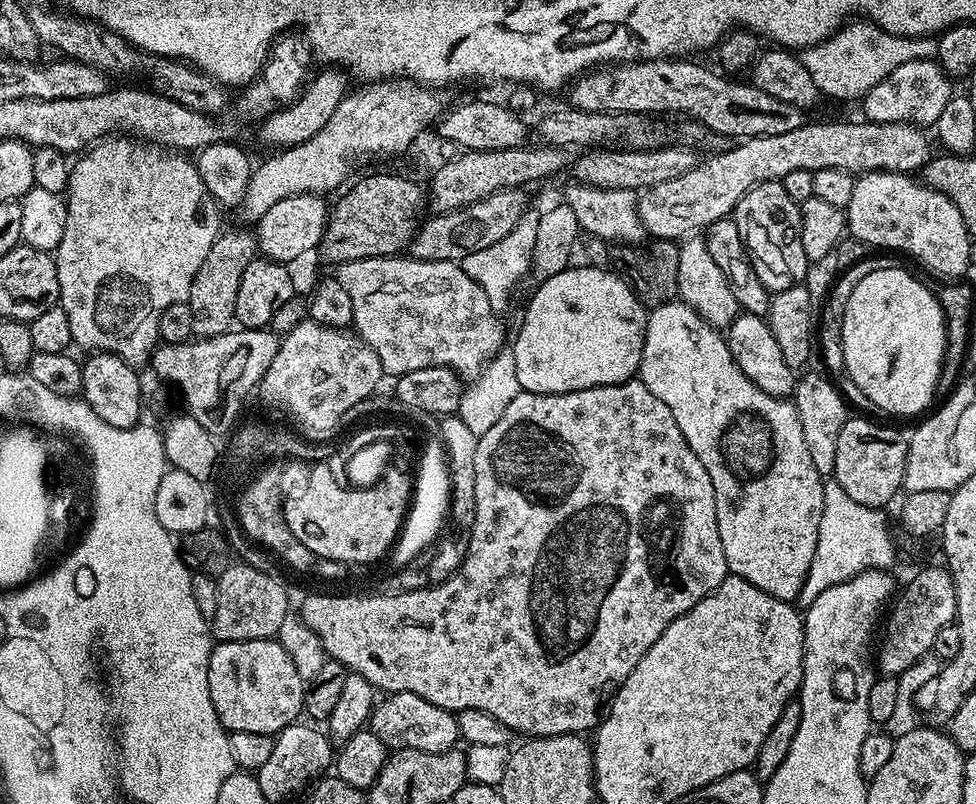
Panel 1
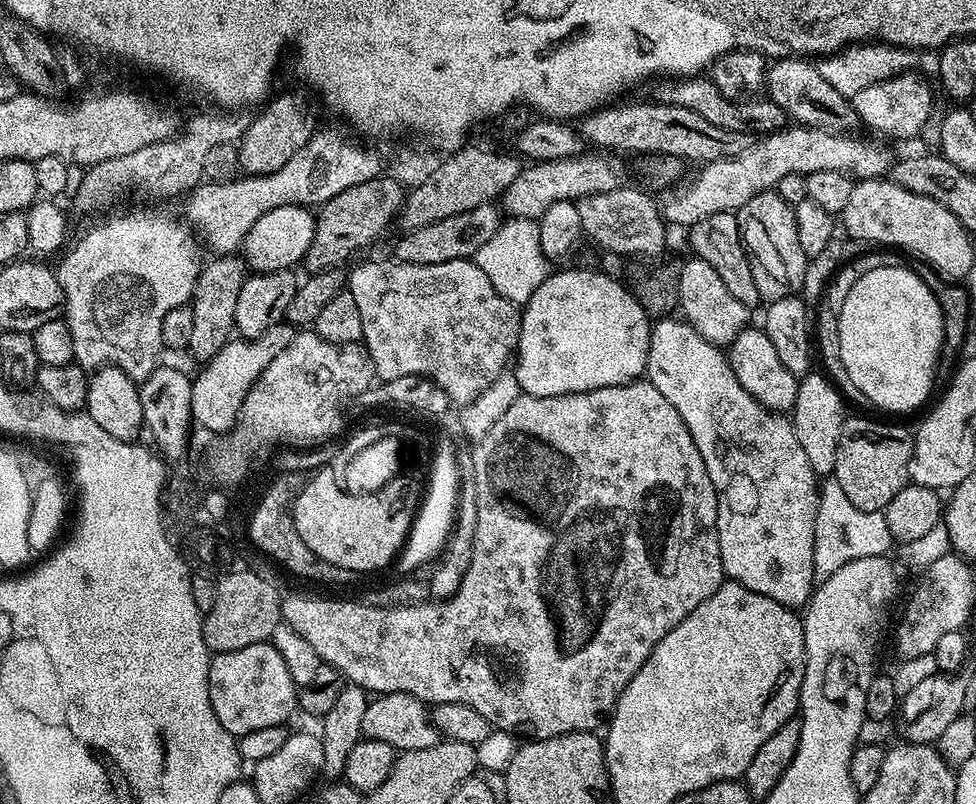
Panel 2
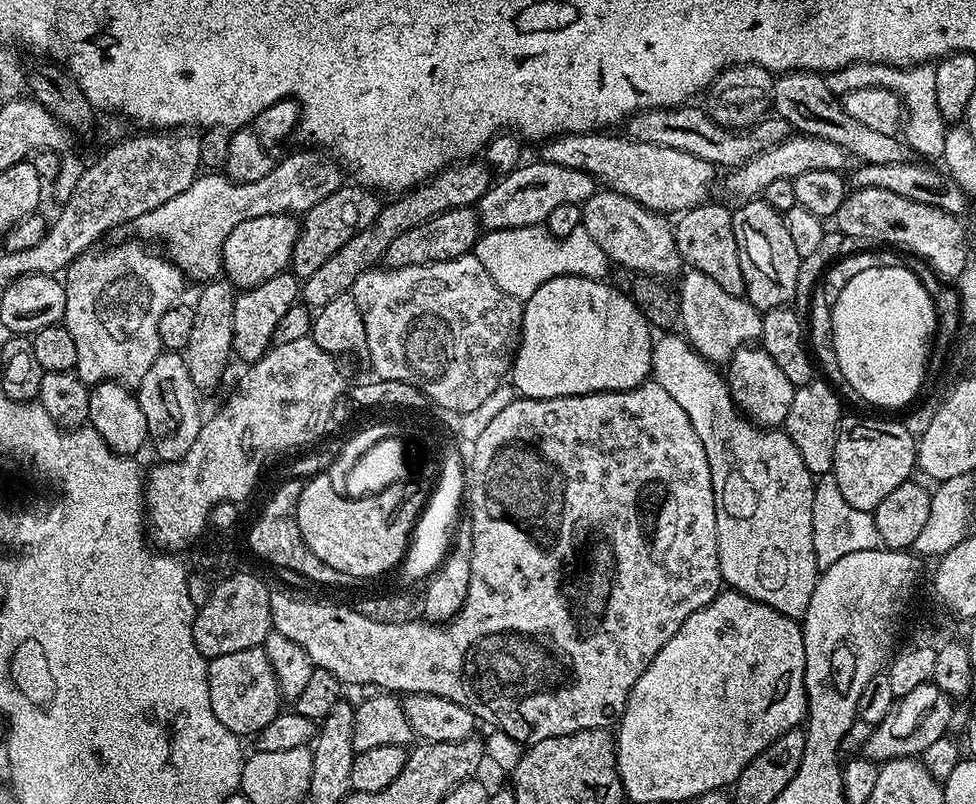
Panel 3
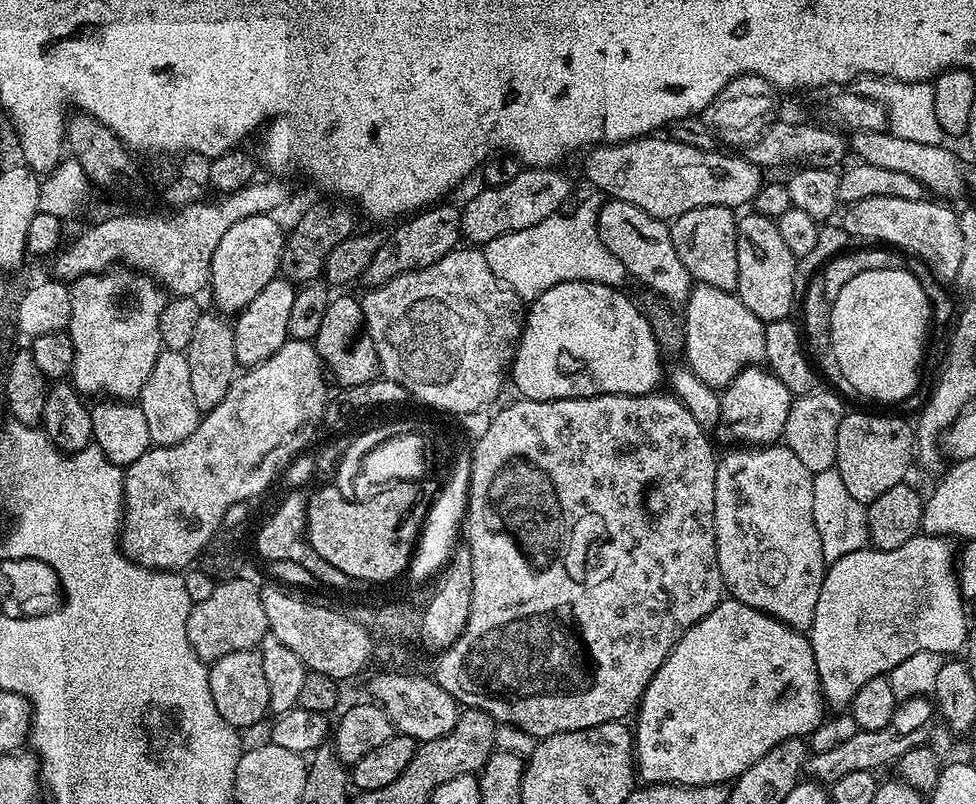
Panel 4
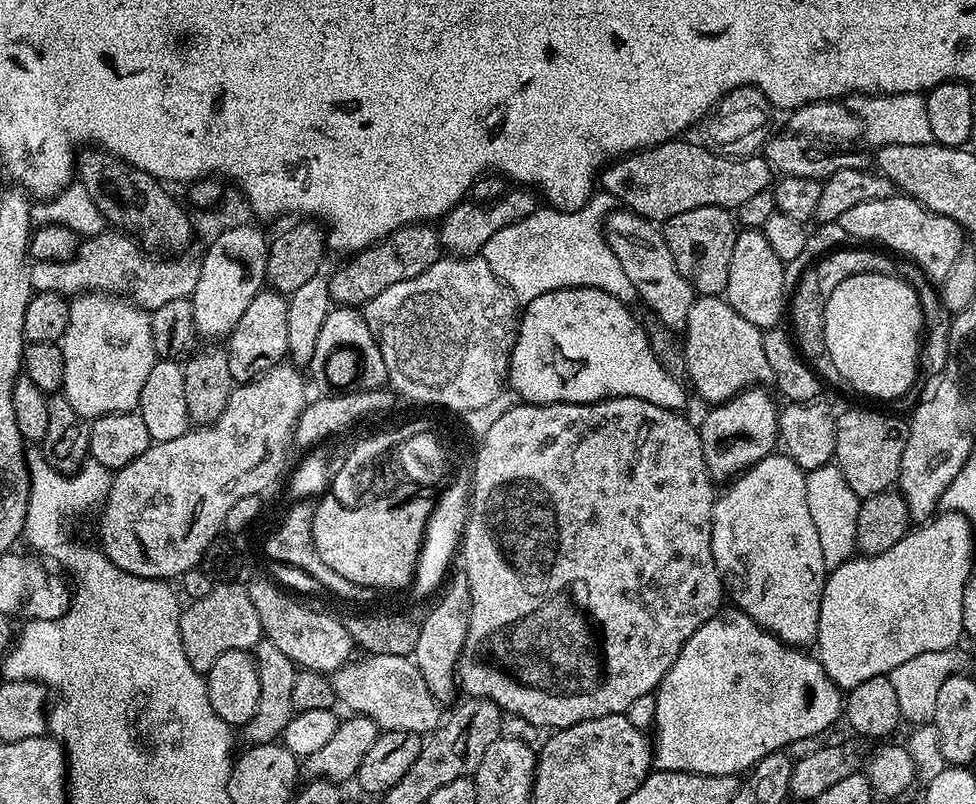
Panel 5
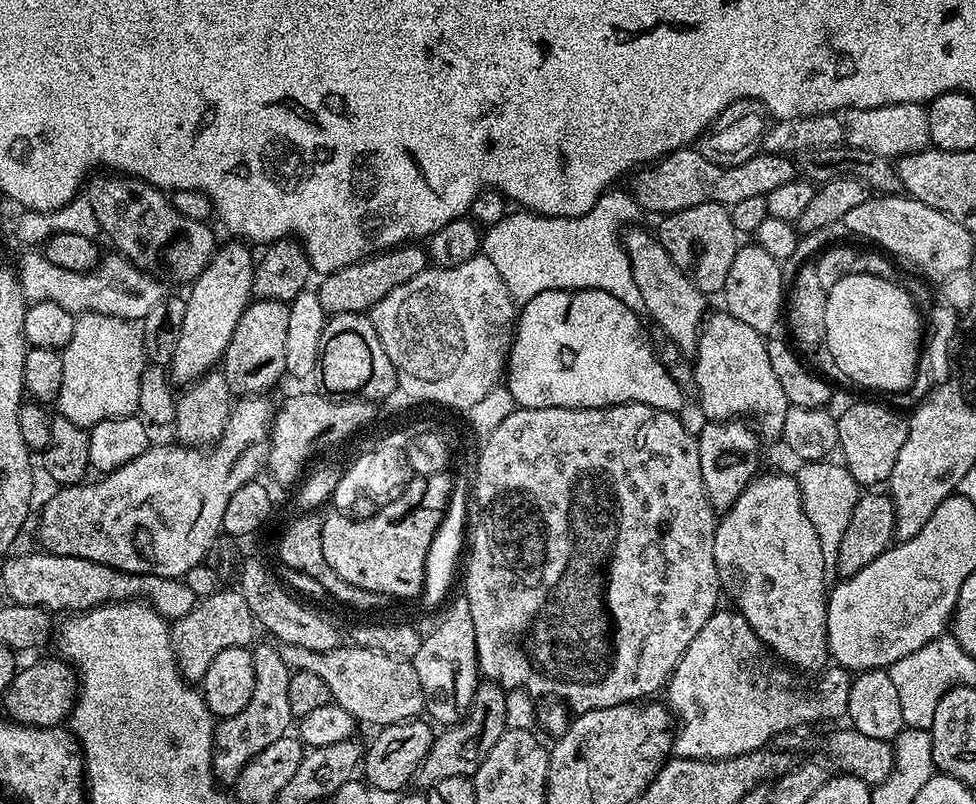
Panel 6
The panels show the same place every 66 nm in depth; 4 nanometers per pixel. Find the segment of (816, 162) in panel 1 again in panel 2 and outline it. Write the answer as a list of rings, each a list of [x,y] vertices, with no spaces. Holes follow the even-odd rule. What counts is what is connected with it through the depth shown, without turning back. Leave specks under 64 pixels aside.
[[[789,126],[779,132],[769,132],[761,135],[750,150],[746,150],[746,154],[709,160],[699,169],[701,172],[697,176],[689,175],[683,182],[669,187],[663,193],[662,215],[669,225],[681,224],[684,230],[688,230],[702,222],[702,218],[710,218],[710,214],[736,212],[746,206],[754,194],[775,189],[776,183],[785,174],[809,176],[818,174],[818,170],[834,170],[852,177],[853,181],[881,179],[891,173],[894,155],[884,145],[887,143],[876,138],[868,139],[872,140],[863,140],[860,134],[827,132],[821,128],[803,126]]]

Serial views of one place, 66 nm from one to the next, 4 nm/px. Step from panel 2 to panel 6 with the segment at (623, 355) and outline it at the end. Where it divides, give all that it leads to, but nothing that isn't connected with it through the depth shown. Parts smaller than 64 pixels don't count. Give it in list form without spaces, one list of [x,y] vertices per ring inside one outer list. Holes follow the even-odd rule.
[[[555,288],[530,298],[530,302],[519,309],[518,319],[514,324],[512,349],[508,352],[506,386],[510,390],[510,394],[516,400],[517,405],[522,408],[609,408],[615,404],[645,404],[654,406],[658,410],[679,413],[686,403],[685,394],[682,390],[678,390],[674,378],[670,378],[670,374],[660,365],[653,341],[650,336],[648,340],[643,326],[640,325],[640,319],[641,317],[637,313],[630,310],[630,306],[622,306],[622,302],[618,302],[618,298],[614,298],[614,294],[606,294],[606,290]]]

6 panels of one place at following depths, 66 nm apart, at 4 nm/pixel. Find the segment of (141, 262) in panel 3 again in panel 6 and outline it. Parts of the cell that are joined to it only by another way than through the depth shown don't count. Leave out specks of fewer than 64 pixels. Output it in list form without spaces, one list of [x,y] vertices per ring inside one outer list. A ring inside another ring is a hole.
[[[85,312],[76,316],[74,334],[60,352],[62,358],[62,390],[58,401],[59,415],[70,418],[78,426],[91,430],[98,422],[110,418],[137,415],[140,407],[140,387],[146,369],[144,333],[133,321],[123,320],[97,312]]]

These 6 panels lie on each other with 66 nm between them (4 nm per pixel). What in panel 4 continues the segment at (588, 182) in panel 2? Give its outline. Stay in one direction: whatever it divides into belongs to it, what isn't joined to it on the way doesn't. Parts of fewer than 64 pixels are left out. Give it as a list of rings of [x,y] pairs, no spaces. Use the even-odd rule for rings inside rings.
[[[525,167],[513,180],[502,186],[481,187],[480,193],[470,197],[460,208],[461,237],[469,245],[483,246],[494,242],[494,238],[502,238],[502,234],[538,226],[538,222],[557,215],[572,192],[572,184],[562,173],[556,171],[560,170],[555,167]]]

